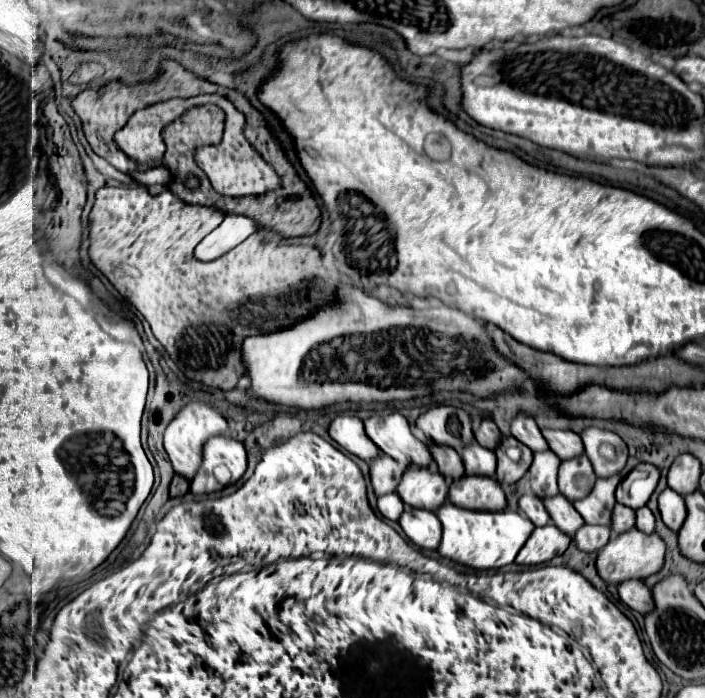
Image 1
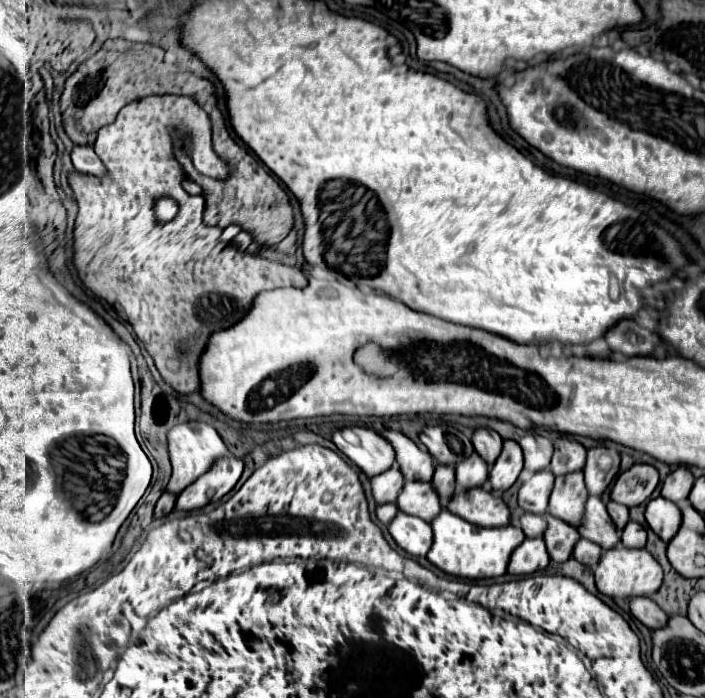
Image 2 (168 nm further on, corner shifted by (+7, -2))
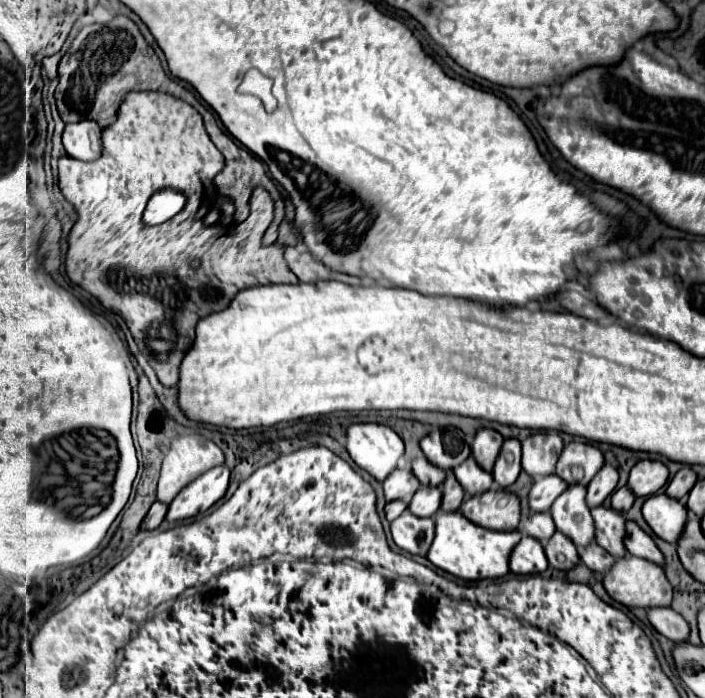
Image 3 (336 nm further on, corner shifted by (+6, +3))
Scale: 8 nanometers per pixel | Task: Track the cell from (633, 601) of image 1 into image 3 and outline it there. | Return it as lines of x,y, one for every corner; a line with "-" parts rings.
657,607
657,609
649,609
647,611
651,625
669,641
673,643
683,643
689,641
689,625
687,621
675,613
673,609
665,609
665,607

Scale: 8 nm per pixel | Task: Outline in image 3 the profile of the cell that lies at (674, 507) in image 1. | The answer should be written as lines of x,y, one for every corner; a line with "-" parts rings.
657,493
645,501
643,517
657,537
675,545
687,523
687,507
677,499

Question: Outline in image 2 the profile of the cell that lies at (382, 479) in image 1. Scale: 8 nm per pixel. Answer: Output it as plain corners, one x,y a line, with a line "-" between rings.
394,464
386,472
374,476
370,482
372,482
374,500
378,504
384,504
384,502
396,504
396,498
398,498
402,486
404,486
404,476
402,476
398,464

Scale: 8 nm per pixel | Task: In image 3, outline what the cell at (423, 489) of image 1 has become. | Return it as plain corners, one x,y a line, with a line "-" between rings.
427,487
419,489
415,497
409,503
409,511
417,517
431,517
441,507
441,489
439,487

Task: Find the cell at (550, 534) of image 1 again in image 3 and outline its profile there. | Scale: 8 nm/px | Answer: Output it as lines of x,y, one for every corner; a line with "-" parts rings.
525,537
517,543
517,547
511,553
509,567
515,575
533,575
533,573
543,573
549,563
543,551
543,545
535,541
533,537

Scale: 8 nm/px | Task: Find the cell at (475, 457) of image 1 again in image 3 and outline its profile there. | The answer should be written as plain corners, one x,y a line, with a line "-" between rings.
469,457
463,465
455,467
453,469
457,481
463,485
467,497
473,497
473,495
479,495
479,493
485,493
491,489
493,485
493,475
479,469
477,461
473,457

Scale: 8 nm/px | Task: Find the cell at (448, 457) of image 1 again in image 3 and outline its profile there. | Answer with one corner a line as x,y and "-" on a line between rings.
447,471
447,481
443,483
443,501
441,501
441,509
445,513
455,513
459,511
463,503
463,487
459,485
459,481
455,479
455,475
451,471

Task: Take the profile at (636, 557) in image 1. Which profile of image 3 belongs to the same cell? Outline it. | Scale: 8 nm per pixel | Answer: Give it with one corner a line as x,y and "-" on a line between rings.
625,555
623,559
617,559
615,567
603,575
603,587
617,603
621,603
625,607
641,607
641,609
669,607
671,599
673,599
673,589
665,577
665,571
635,555

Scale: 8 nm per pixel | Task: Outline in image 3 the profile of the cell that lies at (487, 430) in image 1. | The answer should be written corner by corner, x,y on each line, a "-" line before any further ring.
479,429
473,441
473,447
471,447
473,457
479,463
479,467
483,467
485,471
493,471
493,465
497,461
503,441
505,441
503,435
497,433
495,429

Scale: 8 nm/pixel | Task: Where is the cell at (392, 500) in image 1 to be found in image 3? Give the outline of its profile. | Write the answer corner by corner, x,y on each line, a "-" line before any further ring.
391,501
385,505
385,515
387,515
387,521
395,521
403,511
407,509
407,503
405,501

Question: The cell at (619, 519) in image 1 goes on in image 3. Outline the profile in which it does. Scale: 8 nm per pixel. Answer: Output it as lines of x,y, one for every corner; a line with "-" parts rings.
621,487
621,489
617,489
613,495
611,495
611,507
615,509
615,511
629,511
631,509
631,505
633,505
633,501
635,501
635,495
631,493
631,489
629,487

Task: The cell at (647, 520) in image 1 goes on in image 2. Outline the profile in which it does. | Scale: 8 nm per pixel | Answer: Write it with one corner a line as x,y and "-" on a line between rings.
634,520
628,522
624,532
622,532
622,544
626,548
644,548
644,544
646,544
646,530
644,530
644,526
634,522

